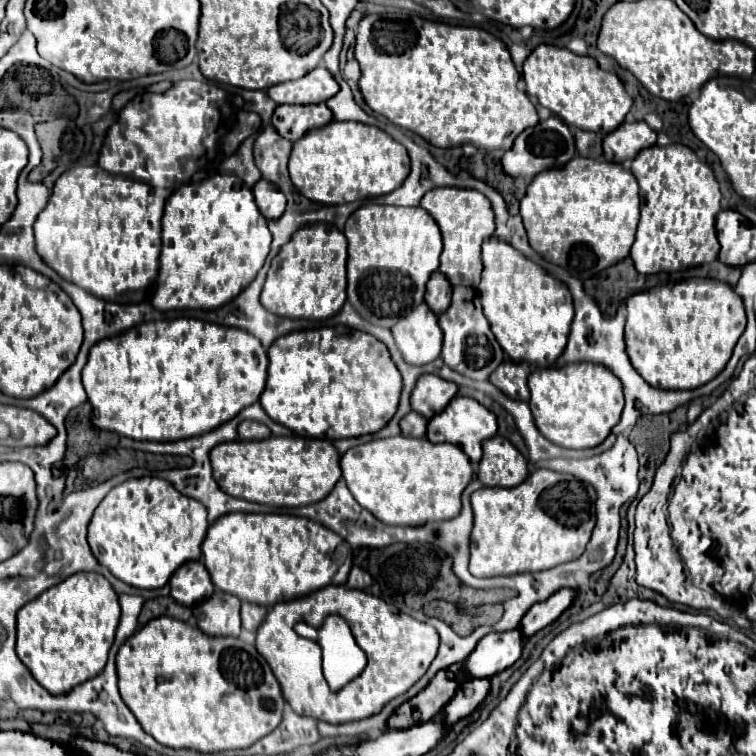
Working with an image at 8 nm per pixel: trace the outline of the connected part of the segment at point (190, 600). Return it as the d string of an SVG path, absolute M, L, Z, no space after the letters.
M190 561L178 567L170 579L172 597L186 607L196 607L204 603L214 593L214 585L202 561Z

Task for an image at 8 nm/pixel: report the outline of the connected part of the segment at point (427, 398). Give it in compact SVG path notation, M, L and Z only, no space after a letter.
M422 375L412 391L410 403L414 411L424 415L426 419L432 419L434 415L438 415L438 411L446 409L446 405L456 393L456 383L450 383L438 375Z

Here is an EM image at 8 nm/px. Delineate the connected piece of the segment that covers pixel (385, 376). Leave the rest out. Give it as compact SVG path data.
M322 327L292 331L268 349L268 381L266 389L260 395L260 403L270 419L288 427L300 437L316 439L342 439L376 433L388 425L394 417L402 391L402 375L390 359L390 351L380 339L374 339L370 333L354 331L348 327Z

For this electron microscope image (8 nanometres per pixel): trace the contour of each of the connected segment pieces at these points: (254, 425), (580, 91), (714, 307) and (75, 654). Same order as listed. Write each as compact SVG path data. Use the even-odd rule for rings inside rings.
M246 419L246 421L242 421L240 427L238 427L238 435L240 435L240 439L266 439L266 437L270 437L272 433L270 433L270 429L268 429L264 423Z
M538 45L524 61L522 73L526 81L526 91L536 97L542 107L548 107L566 125L584 131L608 135L624 121L626 113L632 107L630 95L614 73L604 71L596 59L576 55L566 47Z
M686 279L670 289L654 287L626 299L626 351L634 369L660 389L698 389L728 363L746 327L742 297L716 279Z
M70 575L18 611L16 655L46 691L62 695L104 669L118 619L118 595L102 575Z

